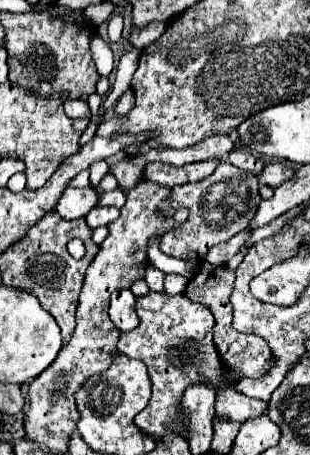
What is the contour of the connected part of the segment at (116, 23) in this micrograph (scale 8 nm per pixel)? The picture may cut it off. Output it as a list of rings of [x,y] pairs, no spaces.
[[[112,16],[110,18],[110,22],[108,22],[108,38],[110,38],[110,42],[120,40],[122,26],[124,26],[124,18],[122,16]]]

